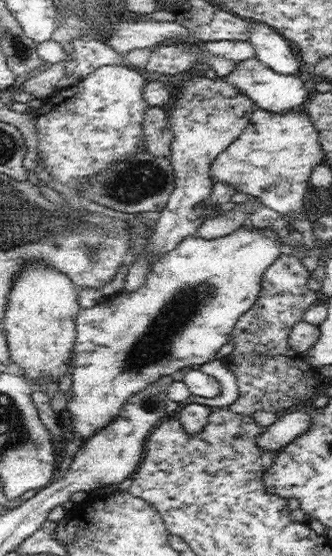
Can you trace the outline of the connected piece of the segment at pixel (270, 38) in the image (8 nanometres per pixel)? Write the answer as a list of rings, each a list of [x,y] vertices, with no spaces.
[[[251,20],[249,37],[255,50],[255,57],[268,68],[280,74],[295,74],[302,62],[283,35],[269,24]]]

